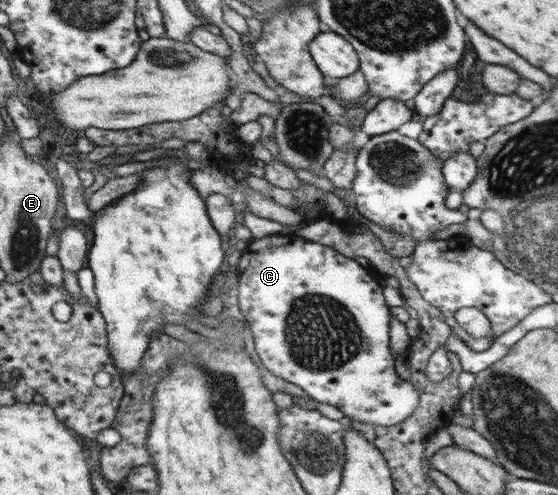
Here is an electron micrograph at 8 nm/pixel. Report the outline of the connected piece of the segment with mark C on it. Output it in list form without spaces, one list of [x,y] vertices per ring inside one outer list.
[[[296,234],[267,235],[261,239],[254,239],[242,250],[240,262],[236,266],[238,277],[238,306],[250,324],[254,339],[255,350],[262,362],[262,366],[270,371],[276,378],[299,386],[311,399],[337,407],[344,413],[345,418],[363,423],[372,423],[378,427],[399,425],[408,416],[412,416],[420,404],[420,395],[414,385],[403,380],[394,370],[393,356],[390,350],[389,332],[391,329],[391,312],[384,295],[383,286],[379,278],[369,269],[362,267],[357,261],[340,254],[335,248],[324,246],[298,237]]]

